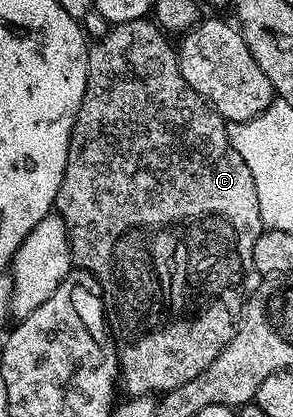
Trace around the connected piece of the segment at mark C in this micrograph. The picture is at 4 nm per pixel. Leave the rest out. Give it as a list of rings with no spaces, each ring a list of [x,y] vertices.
[[[141,17],[128,23],[110,25],[106,32],[89,46],[90,58],[88,59],[88,75],[86,76],[84,99],[80,103],[78,118],[74,120],[72,135],[68,143],[68,159],[64,167],[64,179],[60,183],[60,191],[54,200],[54,209],[57,216],[61,217],[64,227],[70,236],[70,255],[73,264],[77,268],[85,269],[86,272],[93,275],[98,281],[98,286],[102,289],[102,303],[106,311],[106,324],[110,327],[110,336],[113,337],[114,346],[118,352],[120,389],[121,392],[126,392],[126,395],[130,397],[145,397],[147,395],[169,393],[170,390],[180,387],[192,379],[196,379],[196,375],[200,375],[200,371],[207,369],[212,363],[212,359],[216,359],[216,355],[220,350],[237,335],[238,322],[243,309],[246,307],[246,302],[258,290],[260,284],[260,275],[256,271],[256,263],[252,263],[252,247],[256,247],[256,239],[264,232],[264,226],[260,219],[260,199],[256,199],[256,183],[252,183],[252,171],[248,171],[248,163],[244,163],[244,159],[240,159],[240,151],[236,151],[236,147],[232,147],[232,143],[228,139],[228,131],[226,130],[228,122],[226,118],[221,117],[199,93],[192,91],[192,87],[188,87],[188,83],[178,66],[178,55],[175,46],[172,44],[172,41],[170,45],[169,40],[171,41],[171,38],[167,36],[161,25],[146,17]]]

